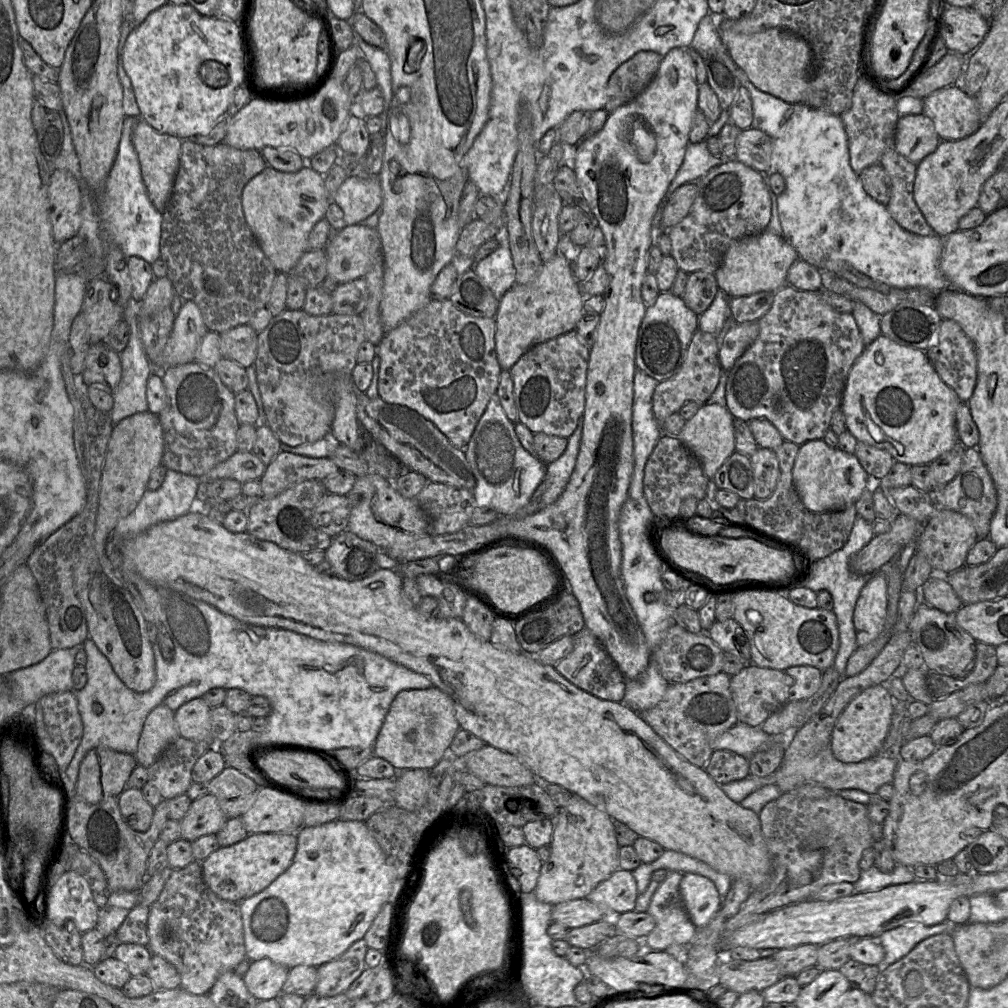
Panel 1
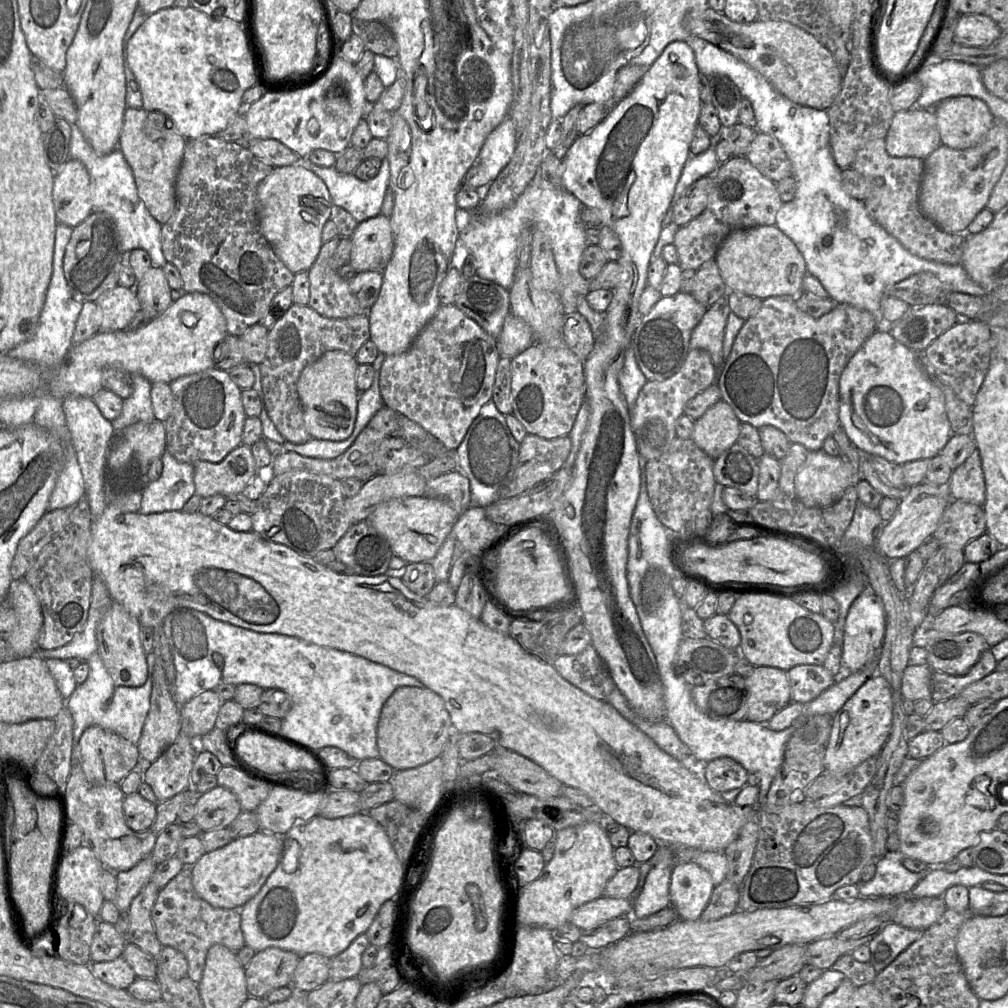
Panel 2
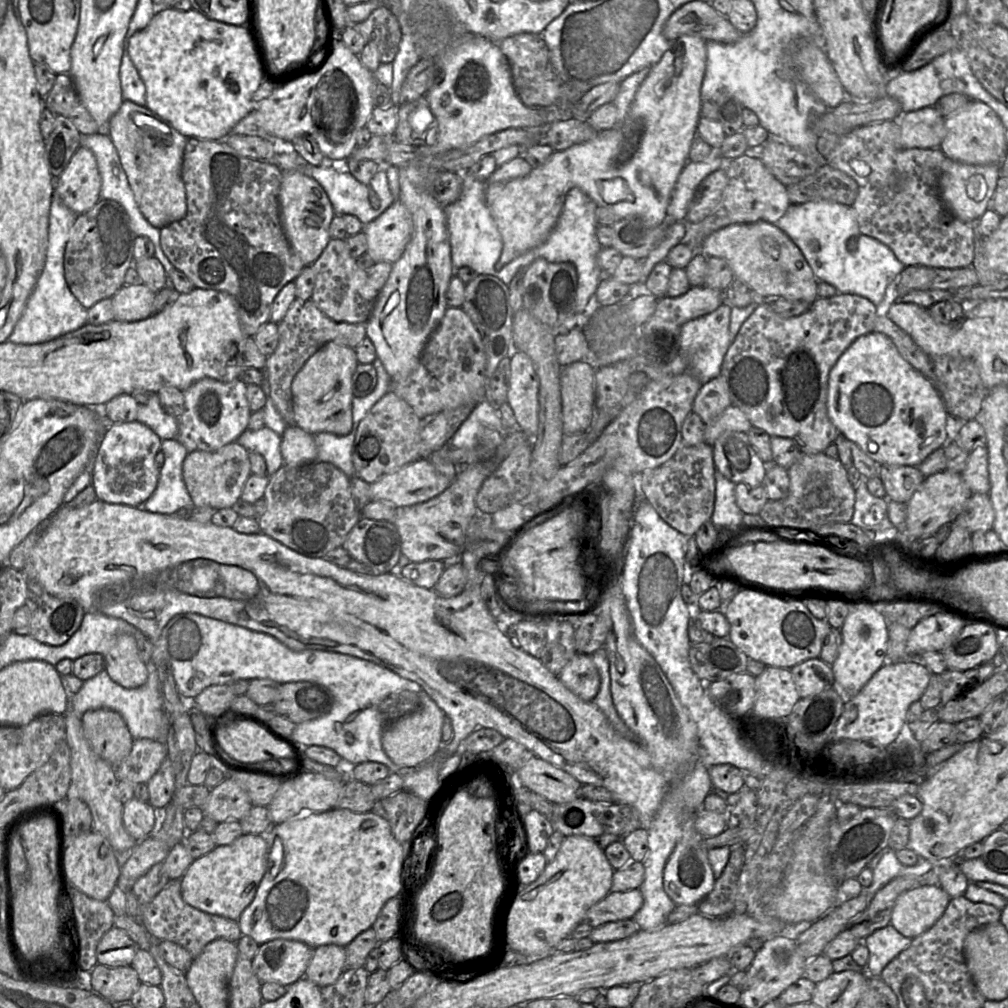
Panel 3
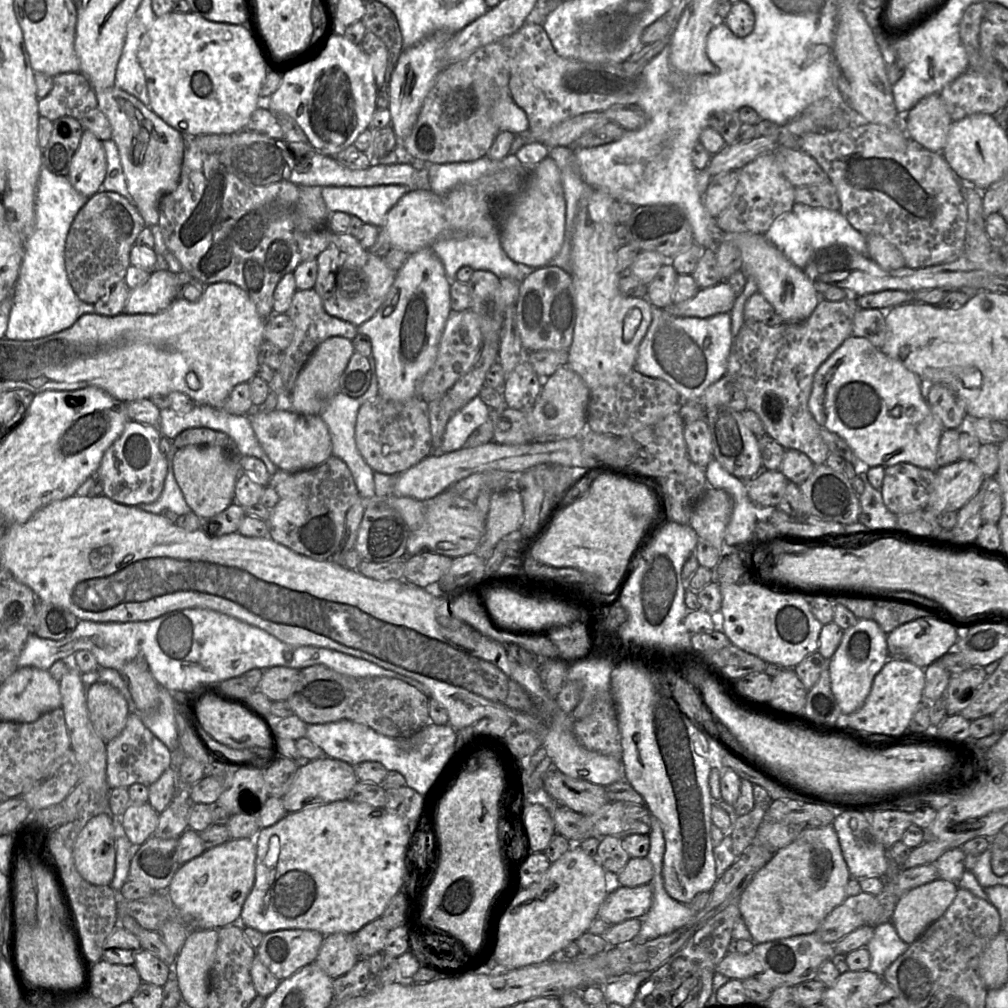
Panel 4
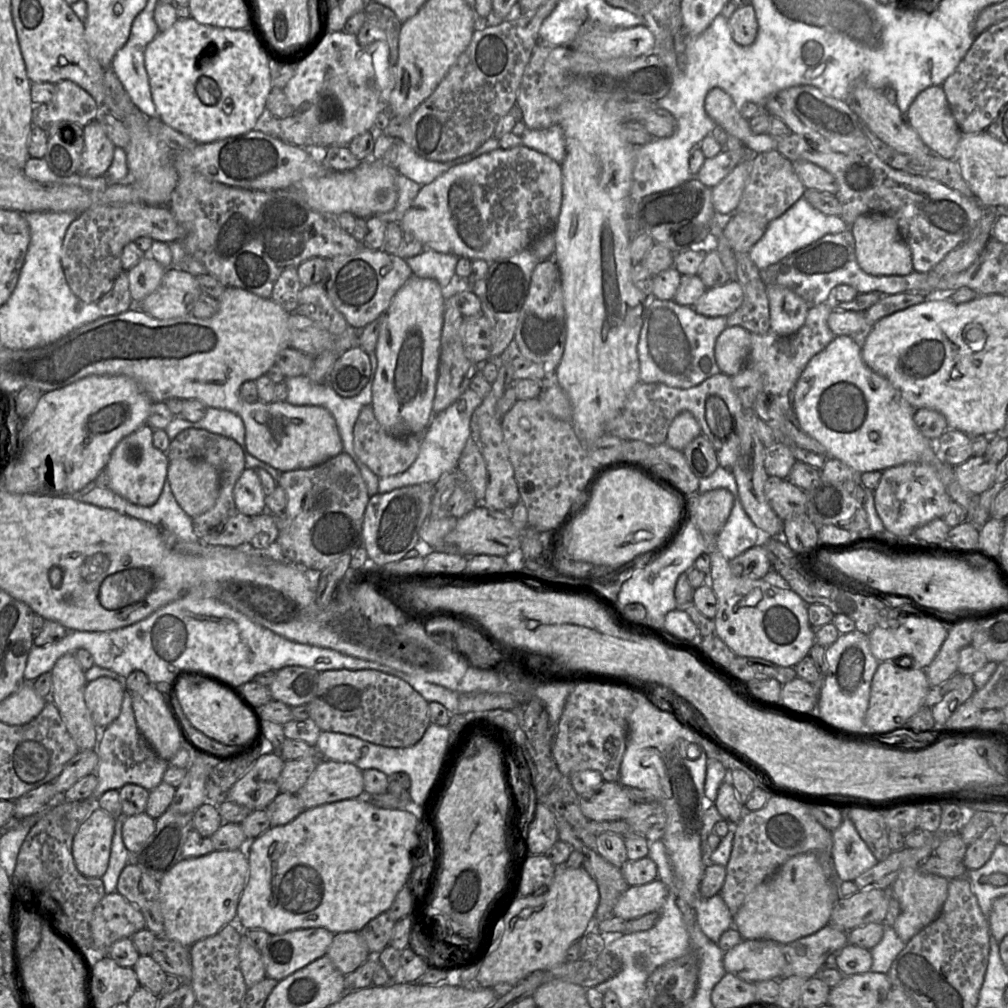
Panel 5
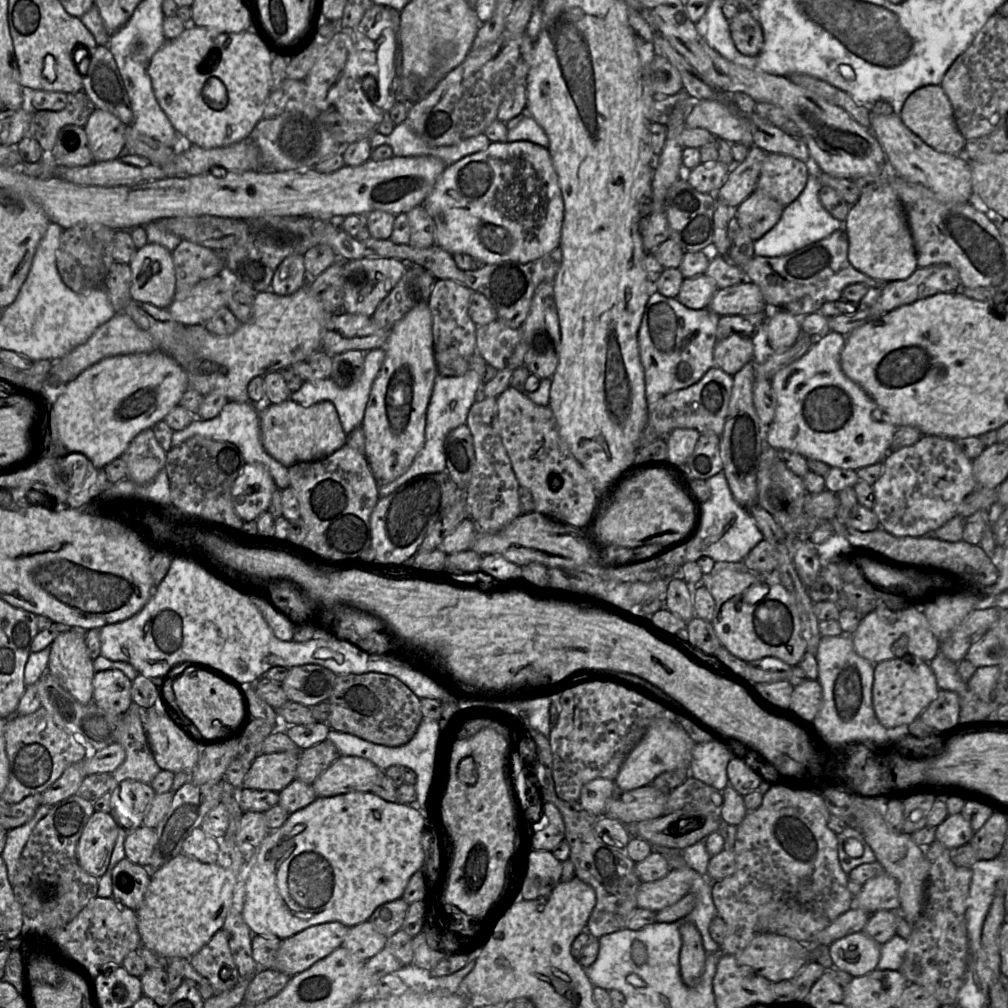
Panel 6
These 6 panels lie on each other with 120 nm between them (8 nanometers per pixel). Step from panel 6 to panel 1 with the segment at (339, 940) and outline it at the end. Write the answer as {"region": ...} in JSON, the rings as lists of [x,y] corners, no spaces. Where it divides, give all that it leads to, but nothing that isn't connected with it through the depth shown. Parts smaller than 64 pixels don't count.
{"region":[[[269,958],[252,961],[243,979],[257,1000],[276,998],[287,980],[290,968]]]}

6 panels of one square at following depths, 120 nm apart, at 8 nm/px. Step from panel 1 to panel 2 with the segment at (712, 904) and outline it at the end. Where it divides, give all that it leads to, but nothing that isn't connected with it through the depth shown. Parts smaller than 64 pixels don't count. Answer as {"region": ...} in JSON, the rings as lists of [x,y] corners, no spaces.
{"region":[[[694,862],[673,867],[670,876],[669,895],[679,918],[697,920],[708,904],[715,885],[710,873]]]}

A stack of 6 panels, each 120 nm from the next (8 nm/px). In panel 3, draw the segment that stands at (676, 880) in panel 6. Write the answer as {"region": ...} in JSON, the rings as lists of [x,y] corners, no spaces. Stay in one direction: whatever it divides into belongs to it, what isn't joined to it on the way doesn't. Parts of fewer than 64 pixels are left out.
{"region":[[[640,888],[624,892],[611,891],[587,911],[584,921],[595,928],[608,922],[633,919],[643,902]]]}

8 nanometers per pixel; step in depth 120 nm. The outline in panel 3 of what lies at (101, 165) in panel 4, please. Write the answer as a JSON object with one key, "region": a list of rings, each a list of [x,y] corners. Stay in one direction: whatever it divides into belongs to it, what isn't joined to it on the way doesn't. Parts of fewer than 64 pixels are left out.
{"region":[[[80,146],[59,178],[54,194],[76,215],[89,211],[101,199],[101,175],[94,153]]]}

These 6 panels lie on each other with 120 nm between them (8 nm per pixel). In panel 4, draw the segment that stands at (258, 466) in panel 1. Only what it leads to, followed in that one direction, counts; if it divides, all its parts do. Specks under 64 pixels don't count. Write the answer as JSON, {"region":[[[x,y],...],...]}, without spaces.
{"region":[[[187,446],[176,451],[173,472],[191,511],[201,519],[208,519],[234,502],[235,485],[241,467],[240,460],[233,461],[219,446]]]}

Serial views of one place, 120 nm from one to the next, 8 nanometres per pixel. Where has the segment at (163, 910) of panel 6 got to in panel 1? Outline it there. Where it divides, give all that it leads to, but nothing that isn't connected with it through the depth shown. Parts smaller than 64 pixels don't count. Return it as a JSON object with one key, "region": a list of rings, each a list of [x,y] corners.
{"region":[[[255,833],[244,840],[226,847],[220,847],[201,862],[204,881],[220,898],[240,903],[269,886],[291,865],[297,850],[297,834]]]}

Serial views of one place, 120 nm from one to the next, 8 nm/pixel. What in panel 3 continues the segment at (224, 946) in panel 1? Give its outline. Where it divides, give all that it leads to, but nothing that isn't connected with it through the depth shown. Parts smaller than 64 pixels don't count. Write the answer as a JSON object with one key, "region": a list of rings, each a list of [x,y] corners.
{"region":[[[180,879],[170,881],[149,904],[140,908],[138,919],[152,937],[181,945],[193,959],[213,940],[225,939],[237,943],[242,936],[238,920],[209,914],[187,904],[182,898]]]}

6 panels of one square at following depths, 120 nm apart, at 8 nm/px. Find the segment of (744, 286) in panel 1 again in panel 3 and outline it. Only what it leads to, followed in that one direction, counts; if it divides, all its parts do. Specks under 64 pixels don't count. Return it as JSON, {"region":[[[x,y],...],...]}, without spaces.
{"region":[[[758,221],[723,227],[704,240],[701,253],[726,260],[734,277],[745,283],[756,297],[765,301],[786,298],[812,304],[818,298],[818,279],[801,250],[775,224]]]}

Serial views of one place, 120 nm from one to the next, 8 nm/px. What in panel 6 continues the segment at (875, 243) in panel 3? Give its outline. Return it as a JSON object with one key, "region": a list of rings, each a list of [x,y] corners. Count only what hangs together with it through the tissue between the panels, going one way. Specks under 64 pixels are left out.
{"region":[[[812,161],[807,184],[799,197],[784,208],[778,223],[762,238],[754,241],[754,254],[760,257],[779,257],[788,255],[807,245],[827,238],[837,230],[844,228],[844,222],[834,218],[821,204],[819,191],[822,184]]]}

